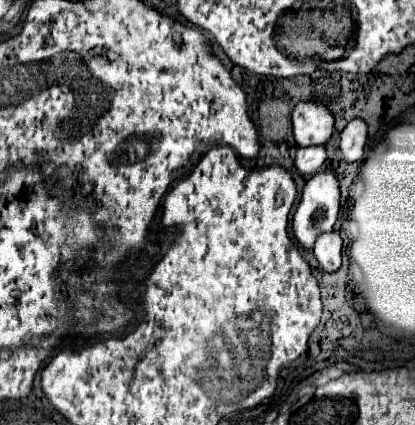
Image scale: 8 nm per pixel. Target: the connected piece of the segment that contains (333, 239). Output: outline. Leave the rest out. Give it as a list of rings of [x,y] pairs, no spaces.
[[[337,232],[321,234],[317,238],[313,254],[325,272],[337,272],[341,268],[341,248],[343,248],[343,240]]]

